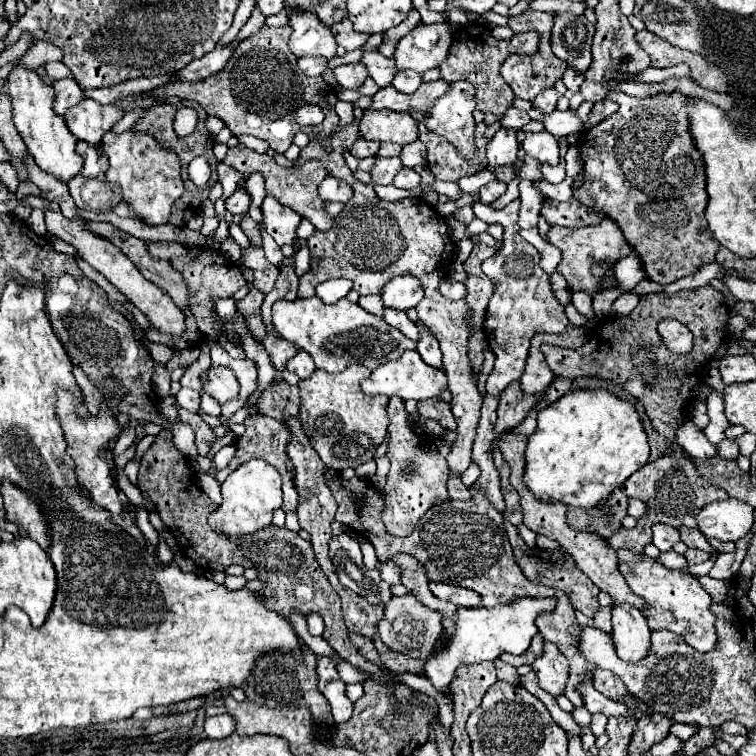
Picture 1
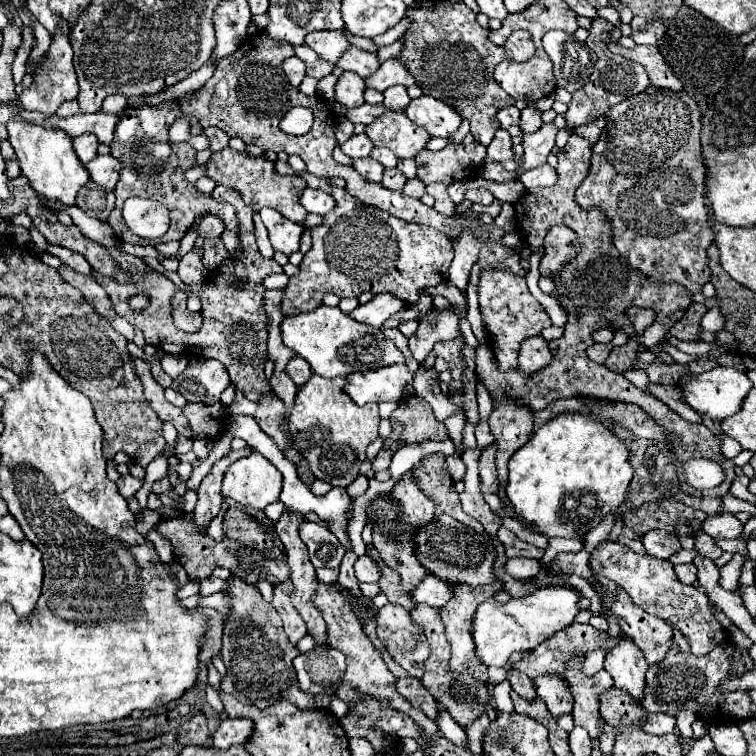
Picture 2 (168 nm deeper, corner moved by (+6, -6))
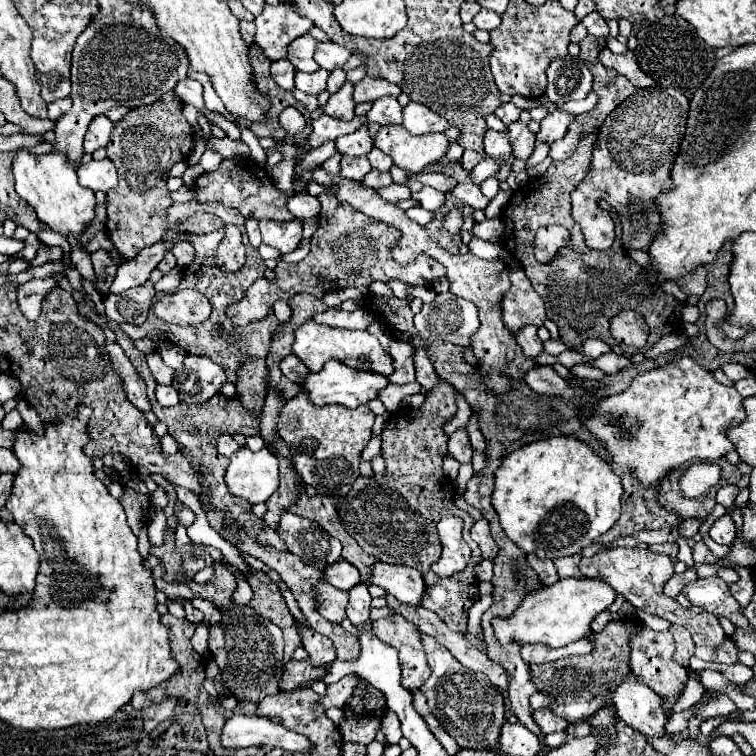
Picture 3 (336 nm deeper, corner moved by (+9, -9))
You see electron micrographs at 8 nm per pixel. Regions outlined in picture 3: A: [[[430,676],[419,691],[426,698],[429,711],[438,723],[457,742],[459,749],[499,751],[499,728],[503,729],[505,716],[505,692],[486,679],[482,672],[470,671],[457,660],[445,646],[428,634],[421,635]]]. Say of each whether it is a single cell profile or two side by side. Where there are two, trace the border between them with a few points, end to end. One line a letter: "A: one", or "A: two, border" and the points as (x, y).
A: one

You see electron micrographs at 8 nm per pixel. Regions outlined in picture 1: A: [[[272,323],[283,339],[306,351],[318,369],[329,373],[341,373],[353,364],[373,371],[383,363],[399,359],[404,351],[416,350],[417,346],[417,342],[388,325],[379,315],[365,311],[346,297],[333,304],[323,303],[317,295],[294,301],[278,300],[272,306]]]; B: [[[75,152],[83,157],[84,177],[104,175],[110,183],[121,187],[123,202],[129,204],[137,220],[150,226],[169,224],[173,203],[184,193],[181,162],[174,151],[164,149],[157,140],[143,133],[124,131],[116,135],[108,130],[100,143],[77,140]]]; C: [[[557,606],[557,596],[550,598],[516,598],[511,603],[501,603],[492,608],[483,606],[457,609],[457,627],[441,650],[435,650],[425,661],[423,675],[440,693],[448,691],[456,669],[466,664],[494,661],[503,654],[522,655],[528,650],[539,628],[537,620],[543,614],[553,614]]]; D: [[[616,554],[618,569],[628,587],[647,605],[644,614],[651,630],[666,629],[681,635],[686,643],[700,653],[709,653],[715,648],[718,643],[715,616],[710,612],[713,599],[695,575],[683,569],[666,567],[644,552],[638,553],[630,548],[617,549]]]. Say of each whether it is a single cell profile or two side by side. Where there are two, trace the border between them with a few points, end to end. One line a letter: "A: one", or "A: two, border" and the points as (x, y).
A: one
B: two, border (100, 143), (100, 151), (106, 157), (108, 165), (104, 175)
C: one
D: one

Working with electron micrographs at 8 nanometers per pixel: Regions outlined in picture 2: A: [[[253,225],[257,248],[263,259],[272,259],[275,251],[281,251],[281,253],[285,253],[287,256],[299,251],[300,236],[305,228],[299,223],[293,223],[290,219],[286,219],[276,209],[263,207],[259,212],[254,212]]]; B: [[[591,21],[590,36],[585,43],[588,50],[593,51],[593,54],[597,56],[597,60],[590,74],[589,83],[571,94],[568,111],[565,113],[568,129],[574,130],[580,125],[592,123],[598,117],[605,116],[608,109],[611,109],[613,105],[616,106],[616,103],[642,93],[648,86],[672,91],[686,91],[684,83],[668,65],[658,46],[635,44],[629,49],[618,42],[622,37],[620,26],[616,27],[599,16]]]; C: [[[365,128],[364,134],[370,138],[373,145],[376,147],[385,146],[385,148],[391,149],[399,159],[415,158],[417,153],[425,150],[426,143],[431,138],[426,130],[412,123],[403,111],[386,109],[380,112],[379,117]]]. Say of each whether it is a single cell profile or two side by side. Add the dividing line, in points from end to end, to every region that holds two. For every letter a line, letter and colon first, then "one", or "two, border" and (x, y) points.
A: two, border (259, 212), (261, 222), (266, 229), (268, 240), (274, 251)
B: two, border (617, 42), (612, 41), (607, 47), (612, 52), (639, 63), (651, 85)
C: one

